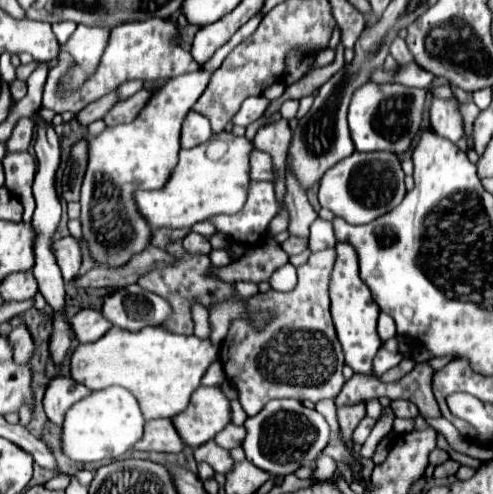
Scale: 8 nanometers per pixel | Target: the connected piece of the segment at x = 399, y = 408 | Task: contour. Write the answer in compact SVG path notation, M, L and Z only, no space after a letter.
M406 399L392 401L392 409L394 409L396 417L418 417L418 407Z

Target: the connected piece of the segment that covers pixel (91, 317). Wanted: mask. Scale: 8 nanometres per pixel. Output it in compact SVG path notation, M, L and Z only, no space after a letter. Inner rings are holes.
M80 309L68 323L70 323L70 327L74 331L74 339L78 343L98 341L112 327L102 317L102 313L100 311L94 311L94 309Z

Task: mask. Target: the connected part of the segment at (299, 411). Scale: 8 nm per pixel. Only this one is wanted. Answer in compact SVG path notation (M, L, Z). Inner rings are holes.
M272 399L258 415L248 417L244 427L246 439L242 449L246 459L270 475L282 477L294 473L304 463L314 461L330 439L330 427L326 419L316 409L308 409L296 399Z

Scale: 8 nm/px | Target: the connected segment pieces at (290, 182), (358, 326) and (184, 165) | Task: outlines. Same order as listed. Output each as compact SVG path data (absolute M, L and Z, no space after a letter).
M286 157L286 193L284 193L284 205L290 215L288 233L294 237L308 237L310 223L318 217L318 213L308 203L306 191L302 191L302 185L298 179L294 179L294 173L290 171L290 161Z
M336 243L336 263L330 275L330 301L332 301L332 321L342 343L346 365L350 365L356 373L372 375L372 359L380 349L382 341L376 333L376 321L380 315L380 307L374 303L370 289L362 283L358 275L358 255L352 245Z
M224 131L226 153L218 159L212 159L210 145L202 143L194 149L182 149L180 161L162 191L136 191L136 203L140 213L148 219L148 223L158 227L192 227L194 223L208 221L220 213L236 213L244 207L248 187L250 187L250 169L248 157L254 149L254 143L246 137L236 137Z

